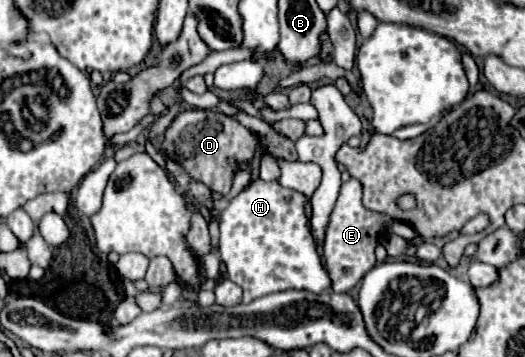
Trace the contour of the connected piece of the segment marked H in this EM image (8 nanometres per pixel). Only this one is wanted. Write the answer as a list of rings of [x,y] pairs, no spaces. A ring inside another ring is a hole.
[[[254,180],[222,212],[220,260],[226,264],[230,280],[244,290],[244,304],[288,288],[314,294],[332,290],[330,274],[306,226],[304,204],[304,194],[282,188],[276,180]]]

